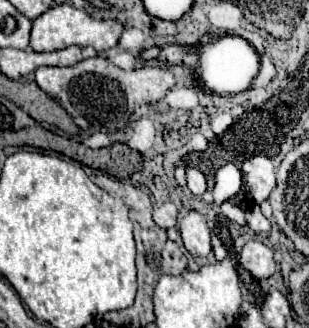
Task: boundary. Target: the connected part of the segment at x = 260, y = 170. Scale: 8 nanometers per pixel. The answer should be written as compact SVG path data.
M252 156L242 164L242 174L256 202L266 200L276 186L276 168L268 156Z

